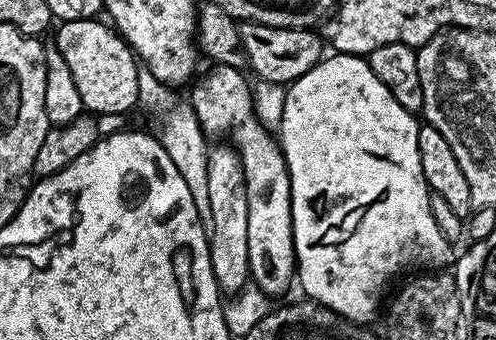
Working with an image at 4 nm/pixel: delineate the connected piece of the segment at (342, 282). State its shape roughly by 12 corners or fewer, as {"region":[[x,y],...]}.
{"region":[[337,52],[289,83],[296,282],[370,324],[446,268],[419,119]]}

